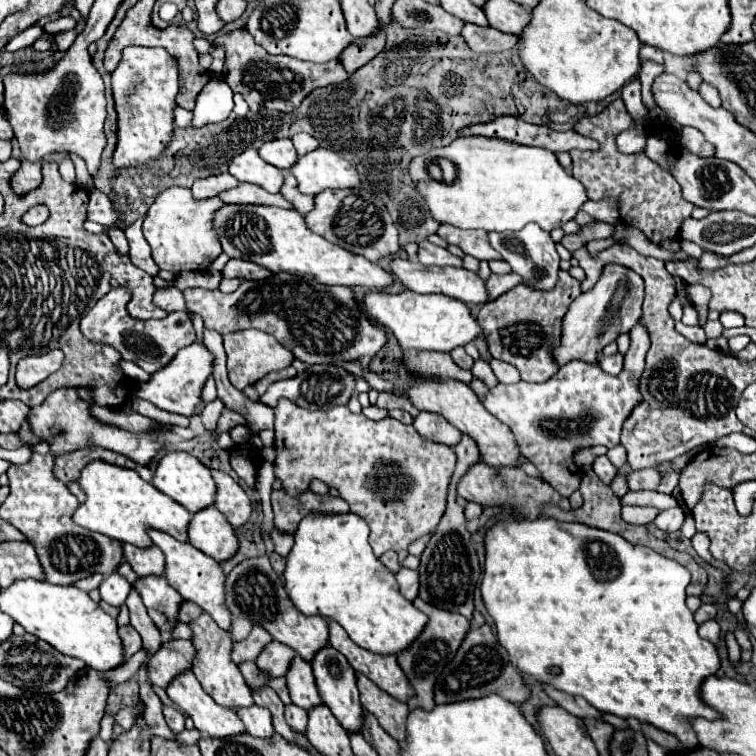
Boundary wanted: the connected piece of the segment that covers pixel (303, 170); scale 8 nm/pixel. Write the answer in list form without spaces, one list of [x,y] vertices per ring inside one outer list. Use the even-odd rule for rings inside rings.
[[[315,148],[305,156],[299,156],[289,172],[297,178],[299,190],[309,196],[315,196],[325,188],[339,190],[359,186],[355,168],[327,148]]]

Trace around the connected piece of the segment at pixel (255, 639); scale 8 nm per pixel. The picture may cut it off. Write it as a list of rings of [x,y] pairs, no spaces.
[[[253,626],[251,634],[249,634],[245,640],[233,644],[233,654],[231,654],[233,662],[235,662],[235,664],[241,664],[241,662],[245,662],[245,660],[255,660],[255,658],[261,654],[261,650],[263,650],[271,640],[273,640],[273,638],[271,638],[269,632],[265,632],[265,630],[259,628],[259,626]]]

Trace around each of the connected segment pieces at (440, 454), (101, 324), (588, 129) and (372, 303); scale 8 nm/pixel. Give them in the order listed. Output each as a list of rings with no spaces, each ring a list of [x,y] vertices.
[[[279,400],[275,408],[275,450],[275,476],[283,482],[283,488],[289,494],[297,494],[309,488],[313,478],[319,478],[327,486],[335,488],[349,504],[351,512],[369,524],[375,556],[381,556],[387,550],[405,550],[417,538],[433,532],[445,514],[449,480],[455,468],[453,446],[419,436],[413,424],[403,424],[395,418],[375,422],[363,414],[353,414],[347,406],[337,406],[327,412],[309,412],[291,400]]]
[[[117,288],[109,294],[105,294],[93,308],[91,312],[81,320],[81,332],[87,340],[95,344],[109,344],[113,346],[123,360],[131,360],[137,366],[141,366],[145,372],[153,374],[173,356],[195,342],[195,330],[191,320],[187,318],[185,312],[169,312],[161,320],[135,320],[129,316],[125,304],[129,302],[129,292],[123,288]]]
[[[621,98],[613,100],[603,112],[595,116],[581,116],[573,130],[589,136],[599,142],[599,150],[569,150],[573,158],[573,176],[585,186],[587,196],[591,200],[605,200],[605,198],[617,198],[617,210],[619,218],[639,228],[653,244],[661,246],[667,240],[679,240],[681,224],[687,220],[693,212],[693,204],[685,202],[681,198],[681,190],[673,174],[665,168],[661,168],[657,162],[653,162],[645,152],[637,154],[621,154],[615,146],[615,136],[623,130],[629,130],[635,126],[635,120],[629,116],[625,104]]]
[[[403,290],[399,294],[385,292],[367,292],[363,298],[363,308],[367,314],[385,330],[397,338],[401,350],[439,350],[451,352],[457,346],[469,344],[475,336],[481,334],[477,320],[471,314],[471,308],[443,294],[419,294],[411,290]]]

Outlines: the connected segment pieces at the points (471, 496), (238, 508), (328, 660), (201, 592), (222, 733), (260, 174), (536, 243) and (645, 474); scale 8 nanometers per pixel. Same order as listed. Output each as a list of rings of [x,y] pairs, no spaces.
[[[483,460],[469,466],[469,470],[463,474],[463,478],[457,484],[457,494],[463,496],[465,500],[473,500],[481,506],[485,506],[485,504],[489,504],[489,506],[511,504],[517,514],[527,516],[527,518],[539,518],[545,504],[553,504],[553,506],[559,506],[561,510],[569,510],[569,500],[563,498],[559,492],[555,492],[545,480],[531,478],[521,468],[515,468],[515,466],[493,468],[493,466],[485,464]]]
[[[211,470],[213,480],[217,484],[217,494],[215,494],[215,508],[225,514],[225,518],[233,526],[241,526],[249,520],[251,516],[251,502],[245,490],[225,472],[221,470]]]
[[[323,646],[321,652],[317,650],[317,656],[311,660],[313,676],[317,680],[317,690],[321,700],[329,706],[333,716],[341,722],[341,726],[347,732],[359,732],[361,728],[361,702],[359,702],[359,690],[355,684],[355,670],[345,660],[345,656],[339,650],[333,650],[333,646]]]
[[[149,528],[149,538],[151,542],[161,548],[161,552],[165,554],[165,572],[163,576],[167,578],[167,582],[185,598],[185,600],[191,600],[195,604],[199,604],[207,614],[213,616],[213,620],[229,630],[231,628],[231,616],[229,616],[229,610],[225,608],[225,594],[223,594],[223,582],[225,582],[225,574],[219,566],[219,562],[215,562],[211,556],[203,554],[201,550],[193,548],[189,542],[179,542],[175,540],[173,536],[165,534],[165,532],[159,532],[159,530],[153,530]]]
[[[189,670],[177,674],[169,686],[167,696],[187,714],[193,718],[195,728],[203,734],[209,734],[213,738],[225,738],[233,734],[245,732],[245,726],[241,724],[239,716],[227,708],[217,704],[197,682],[195,674]]]
[[[247,148],[245,152],[237,154],[229,162],[229,172],[239,180],[239,182],[251,182],[267,192],[279,192],[283,184],[283,170],[273,168],[265,160],[259,158],[257,150]]]
[[[527,224],[519,232],[489,232],[489,244],[501,254],[501,258],[511,266],[511,270],[533,284],[535,290],[551,290],[557,284],[559,254],[549,232],[537,228],[537,224]]]
[[[647,468],[647,470],[631,470],[625,474],[627,478],[627,486],[631,490],[657,490],[657,484],[661,484],[659,480],[659,472],[655,468]]]

